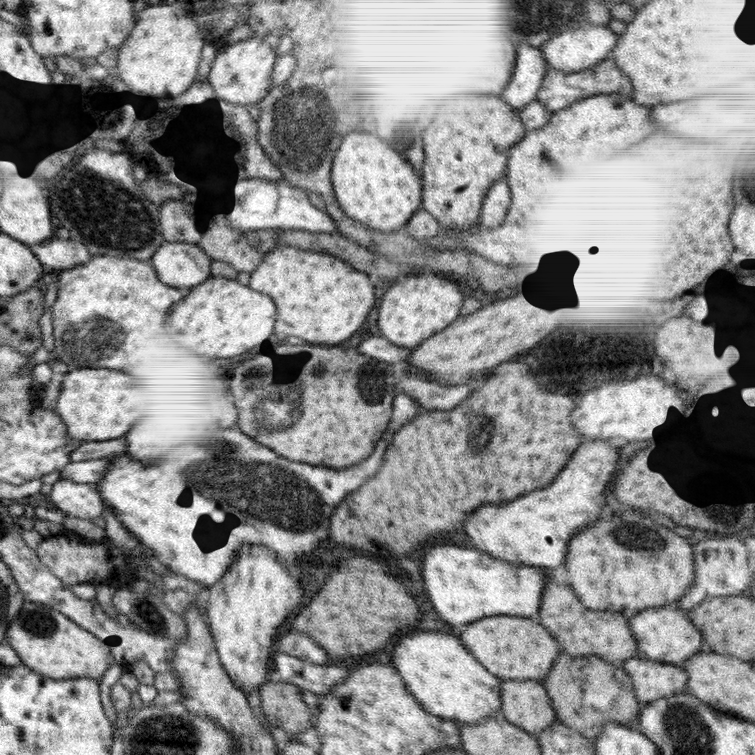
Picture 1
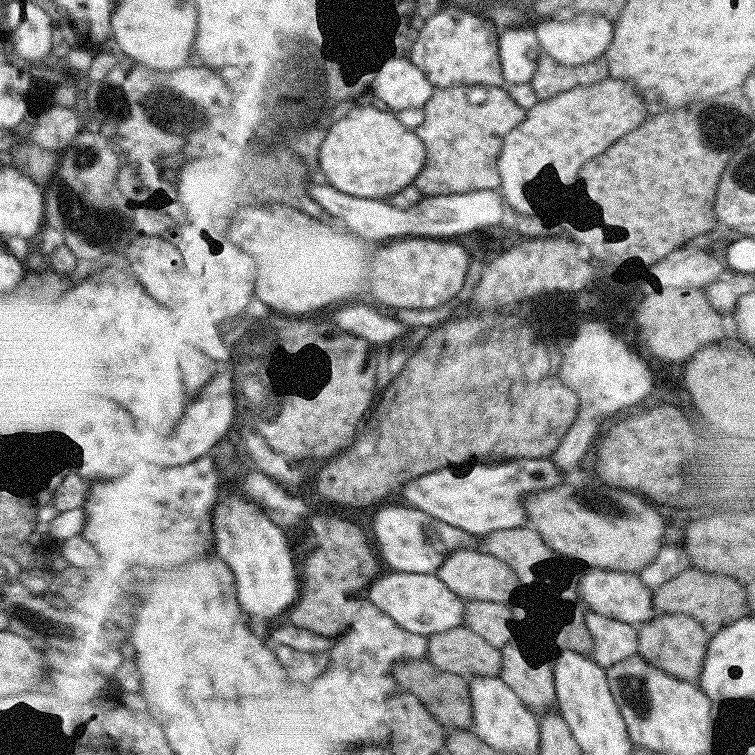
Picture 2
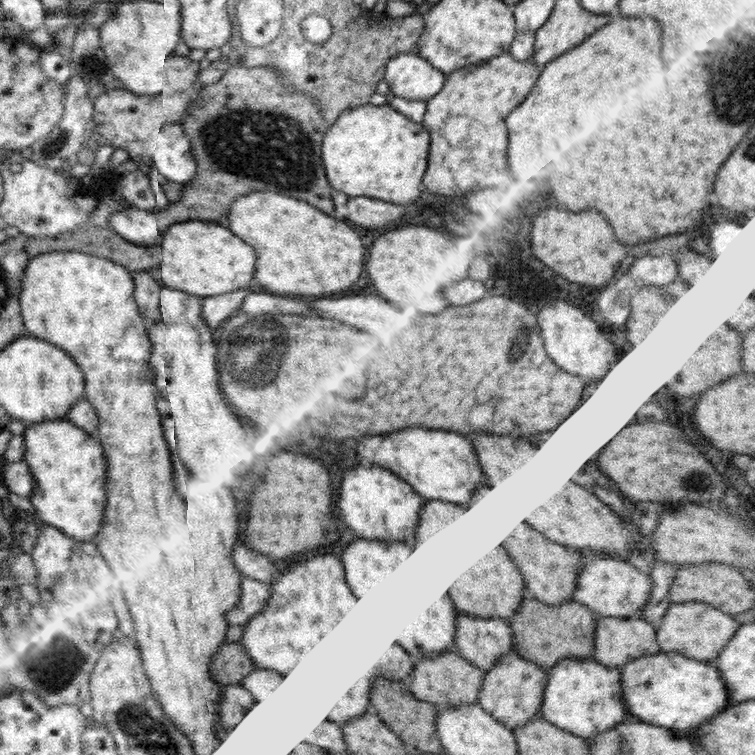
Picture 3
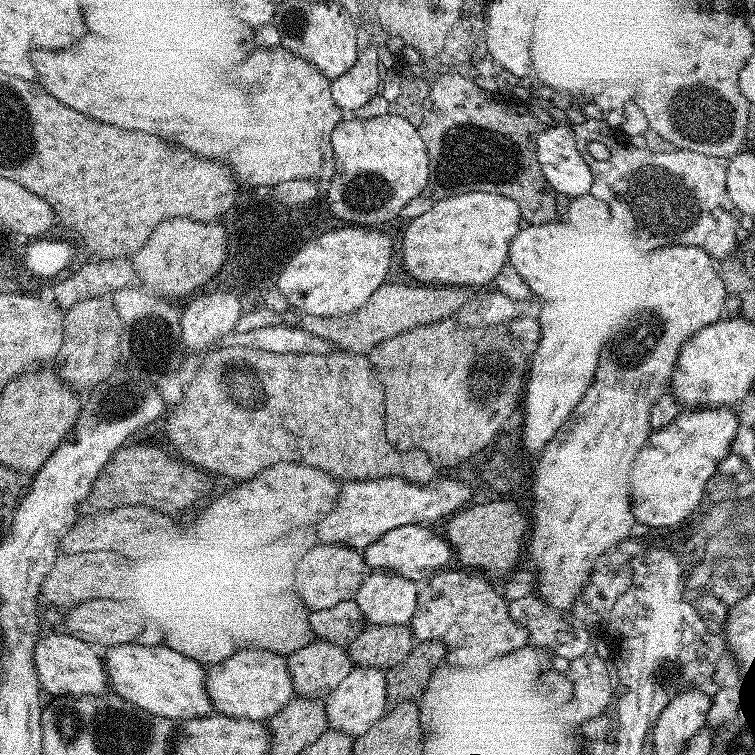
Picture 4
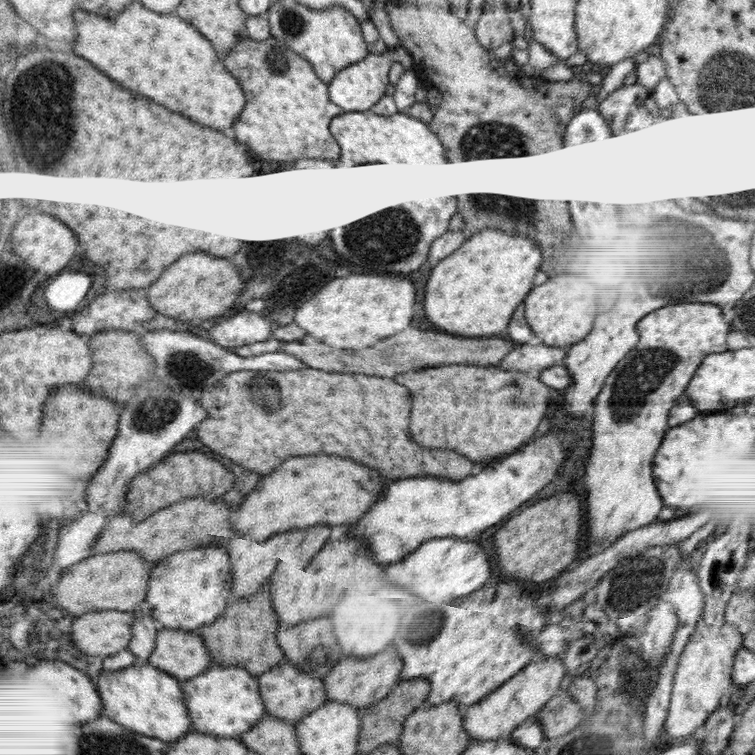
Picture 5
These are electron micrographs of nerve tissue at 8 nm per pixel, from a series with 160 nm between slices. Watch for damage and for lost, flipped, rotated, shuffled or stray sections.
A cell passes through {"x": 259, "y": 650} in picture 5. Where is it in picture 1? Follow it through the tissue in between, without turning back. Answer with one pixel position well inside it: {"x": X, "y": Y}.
{"x": 587, "y": 693}

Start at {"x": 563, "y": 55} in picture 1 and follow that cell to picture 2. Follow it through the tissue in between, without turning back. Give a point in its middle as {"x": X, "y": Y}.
{"x": 574, "y": 44}

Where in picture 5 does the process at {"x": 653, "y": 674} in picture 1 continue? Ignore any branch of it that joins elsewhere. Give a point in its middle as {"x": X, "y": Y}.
{"x": 180, "y": 654}

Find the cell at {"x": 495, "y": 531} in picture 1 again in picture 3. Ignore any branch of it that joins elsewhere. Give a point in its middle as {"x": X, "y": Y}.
{"x": 435, "y": 464}

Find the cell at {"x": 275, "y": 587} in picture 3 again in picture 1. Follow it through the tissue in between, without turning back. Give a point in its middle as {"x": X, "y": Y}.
{"x": 374, "y": 731}

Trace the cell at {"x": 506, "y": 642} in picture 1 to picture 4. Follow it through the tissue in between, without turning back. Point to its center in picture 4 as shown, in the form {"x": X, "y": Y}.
{"x": 329, "y": 574}

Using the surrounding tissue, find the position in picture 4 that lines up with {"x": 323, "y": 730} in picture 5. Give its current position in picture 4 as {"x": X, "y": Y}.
{"x": 364, "y": 681}

